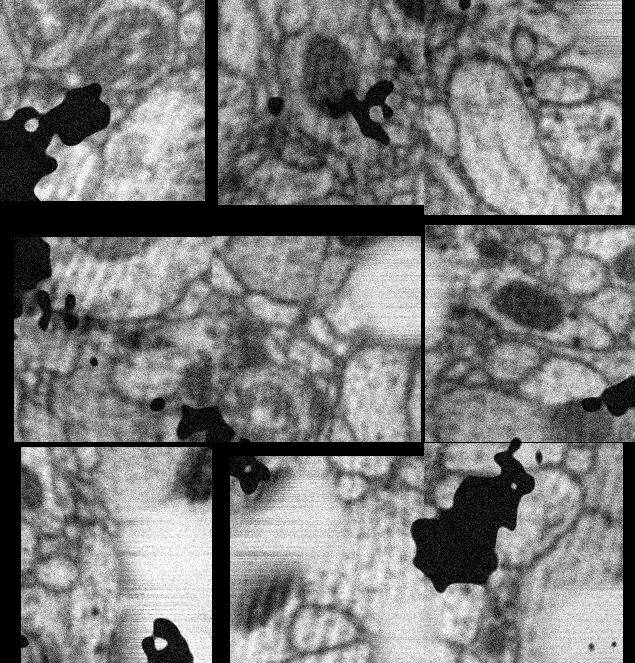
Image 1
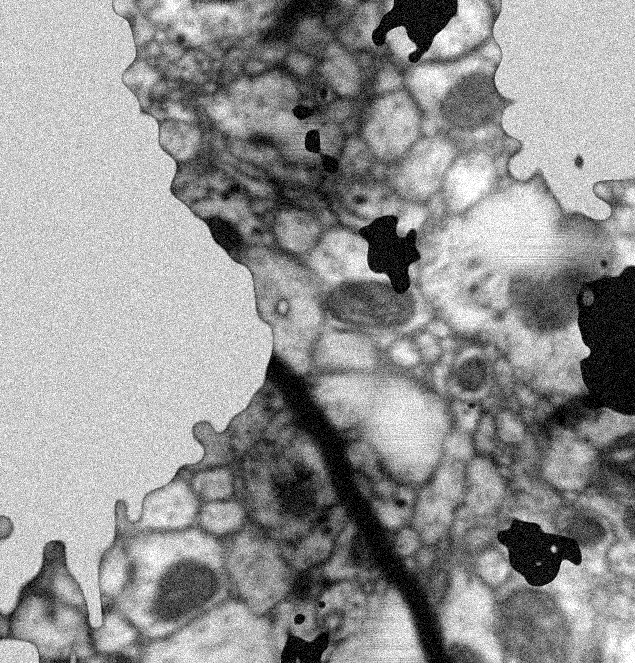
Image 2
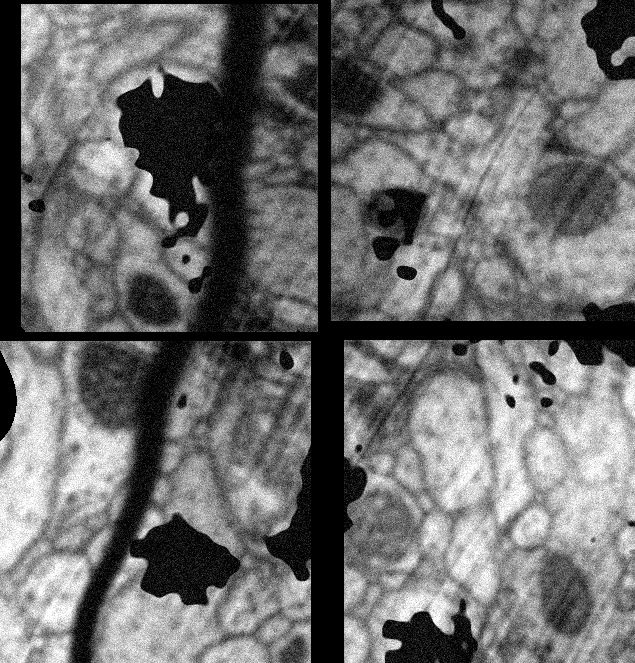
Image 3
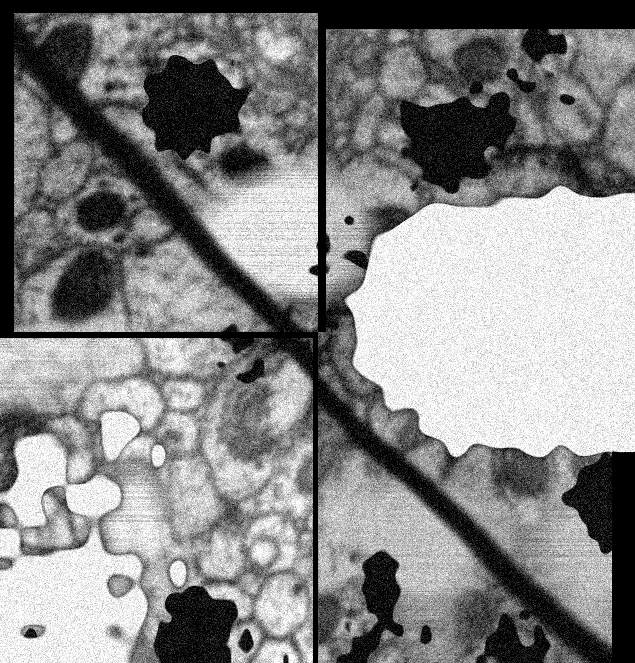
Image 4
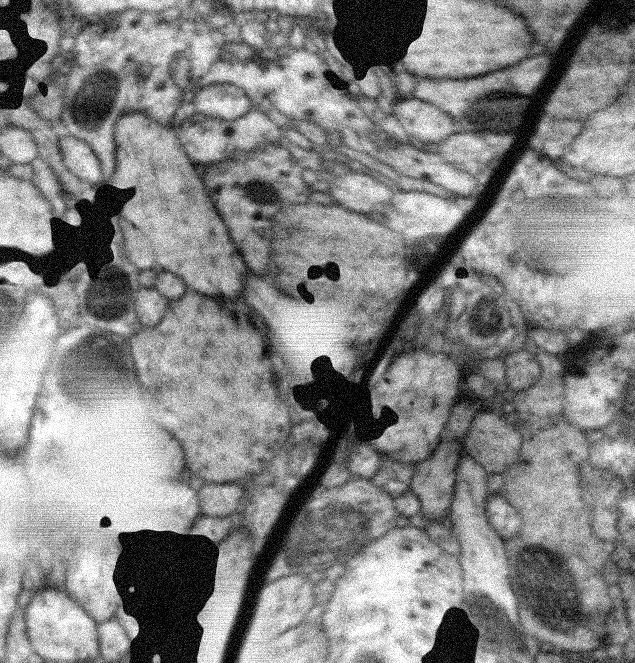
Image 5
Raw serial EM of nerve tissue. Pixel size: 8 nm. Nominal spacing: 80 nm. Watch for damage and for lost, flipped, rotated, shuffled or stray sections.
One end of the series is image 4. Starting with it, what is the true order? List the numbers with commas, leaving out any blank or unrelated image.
4, 2, 5, 1, 3

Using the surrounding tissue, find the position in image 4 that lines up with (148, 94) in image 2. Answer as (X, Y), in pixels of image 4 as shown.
(180, 28)

